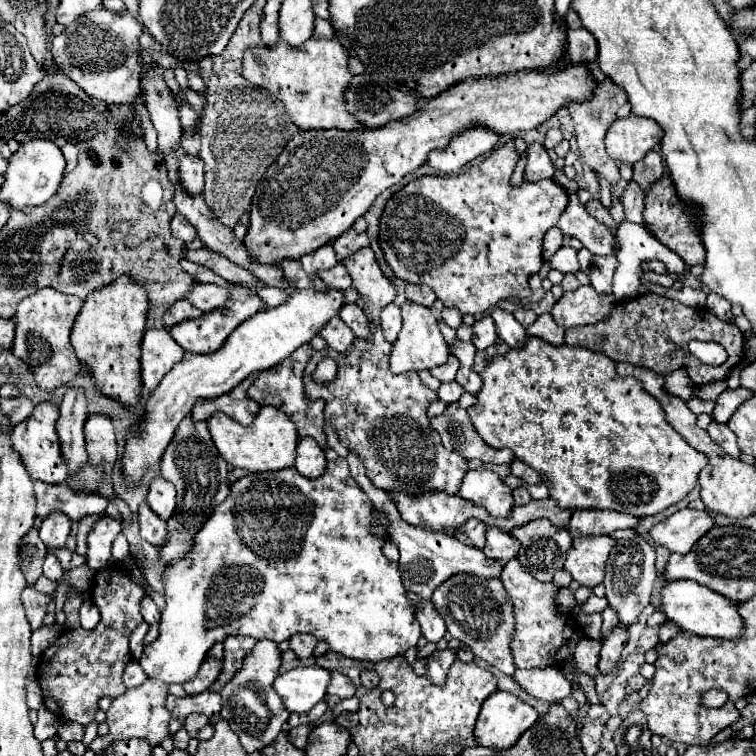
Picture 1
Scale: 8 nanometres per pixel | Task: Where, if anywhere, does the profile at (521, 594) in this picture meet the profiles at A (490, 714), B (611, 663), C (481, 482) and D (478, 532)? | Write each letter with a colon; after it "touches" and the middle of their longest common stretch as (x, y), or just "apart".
A: apart
B: touches (599, 658)
C: apart
D: apart

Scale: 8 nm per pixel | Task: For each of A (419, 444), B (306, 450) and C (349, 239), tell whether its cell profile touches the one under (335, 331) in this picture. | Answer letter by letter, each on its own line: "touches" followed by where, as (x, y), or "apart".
A: touches (342, 352)
B: apart
C: apart

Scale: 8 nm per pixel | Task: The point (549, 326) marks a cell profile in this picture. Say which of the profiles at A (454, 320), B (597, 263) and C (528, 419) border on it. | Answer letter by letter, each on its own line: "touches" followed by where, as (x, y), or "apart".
A: apart
B: apart
C: touches (545, 341)

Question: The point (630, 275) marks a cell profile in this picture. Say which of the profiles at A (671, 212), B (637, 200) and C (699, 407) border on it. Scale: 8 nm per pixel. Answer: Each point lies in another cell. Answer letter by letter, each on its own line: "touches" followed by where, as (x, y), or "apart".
A: touches (665, 245)
B: touches (633, 222)
C: apart

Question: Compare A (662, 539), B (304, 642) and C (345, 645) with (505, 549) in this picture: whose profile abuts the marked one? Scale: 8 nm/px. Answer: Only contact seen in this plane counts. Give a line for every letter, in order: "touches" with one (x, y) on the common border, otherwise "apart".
A: apart
B: apart
C: apart

